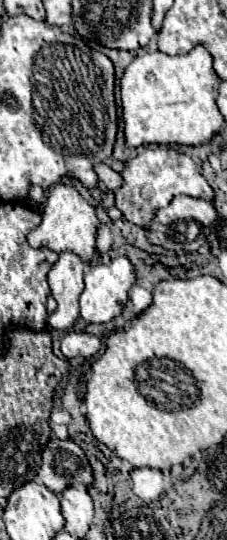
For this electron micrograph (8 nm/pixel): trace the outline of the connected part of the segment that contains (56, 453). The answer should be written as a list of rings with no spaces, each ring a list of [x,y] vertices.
[[[52,439],[44,447],[38,477],[56,495],[60,495],[66,487],[90,487],[94,481],[92,467],[84,451],[70,439]]]

